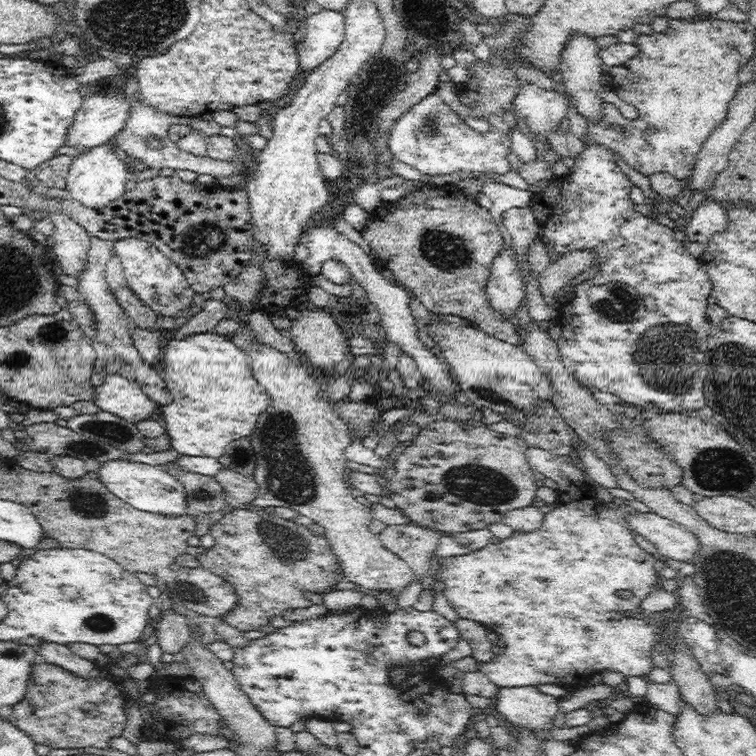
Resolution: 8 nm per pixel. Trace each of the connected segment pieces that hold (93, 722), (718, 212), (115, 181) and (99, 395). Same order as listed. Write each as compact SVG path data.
M38 659L31 666L31 676L24 698L12 706L10 722L35 743L50 748L110 747L110 739L121 736L125 728L124 694L118 689L118 677L80 678L61 666Z
M704 199L694 210L690 220L685 221L685 249L697 259L702 257L712 234L728 228L728 211L725 204Z
M108 142L87 149L77 157L72 157L71 167L65 180L65 188L71 194L72 199L76 199L88 207L99 207L122 196L125 193L124 184L130 177L126 163L116 153L114 143Z
M118 373L106 374L104 384L96 388L93 402L100 410L134 424L150 419L157 407L157 404L144 394L136 380L128 380Z

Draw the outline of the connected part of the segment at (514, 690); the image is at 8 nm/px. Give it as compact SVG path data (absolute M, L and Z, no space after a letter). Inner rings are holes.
M536 685L501 687L493 704L516 728L550 730L560 715L559 699L542 693Z

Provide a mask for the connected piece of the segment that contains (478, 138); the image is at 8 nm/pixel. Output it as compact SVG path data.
M436 92L422 98L405 112L392 126L387 141L394 159L400 159L424 175L450 174L457 170L468 174L487 172L502 175L511 170L506 159L511 145L509 133L495 128L489 128L485 133L470 129Z

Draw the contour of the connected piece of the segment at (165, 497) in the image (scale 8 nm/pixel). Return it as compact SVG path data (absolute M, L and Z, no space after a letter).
M126 457L112 461L100 460L99 479L112 494L131 504L134 508L164 516L184 516L186 500L184 500L184 485L170 475L163 467L149 466L140 462L130 462Z

